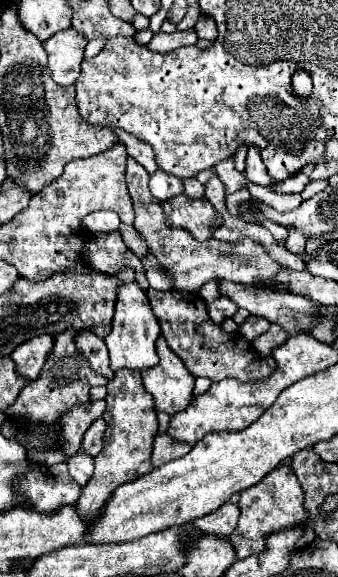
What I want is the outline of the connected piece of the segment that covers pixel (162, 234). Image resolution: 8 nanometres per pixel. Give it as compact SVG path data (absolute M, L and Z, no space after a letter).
M128 158L126 182L128 182L128 192L132 196L134 212L136 212L134 226L140 232L140 236L146 240L150 252L158 258L158 262L174 278L176 290L198 292L204 282L214 280L214 278L222 278L222 280L230 280L230 282L238 282L238 284L252 284L256 280L270 280L276 272L282 270L282 266L276 264L264 252L264 248L250 238L244 238L238 244L220 242L214 238L200 242L182 228L168 228L164 224L164 210L162 210L160 202L156 202L156 198L148 190L148 172L132 158Z

